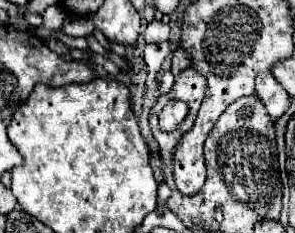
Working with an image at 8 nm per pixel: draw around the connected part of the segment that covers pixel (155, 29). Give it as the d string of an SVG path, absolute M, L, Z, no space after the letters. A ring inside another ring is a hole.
M154 20L146 26L146 32L144 32L144 38L146 42L166 42L168 40L168 34L170 34L170 26Z

